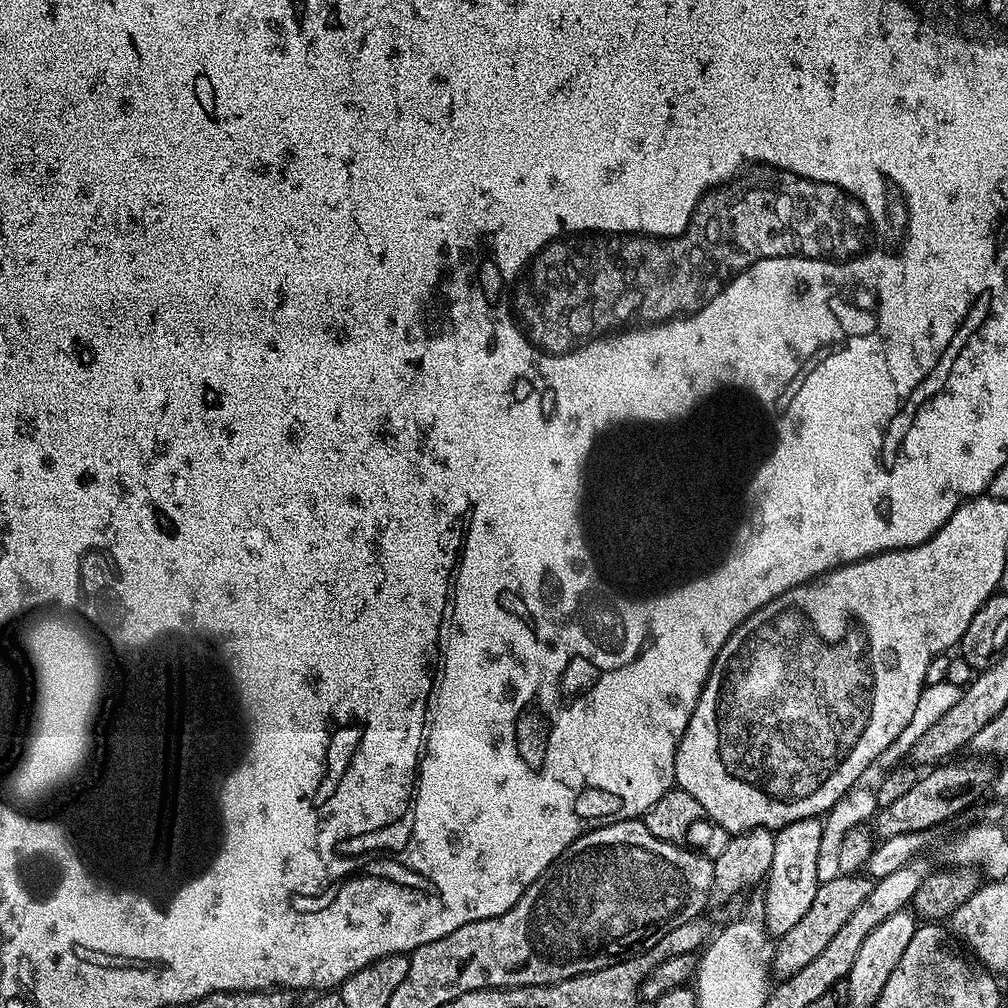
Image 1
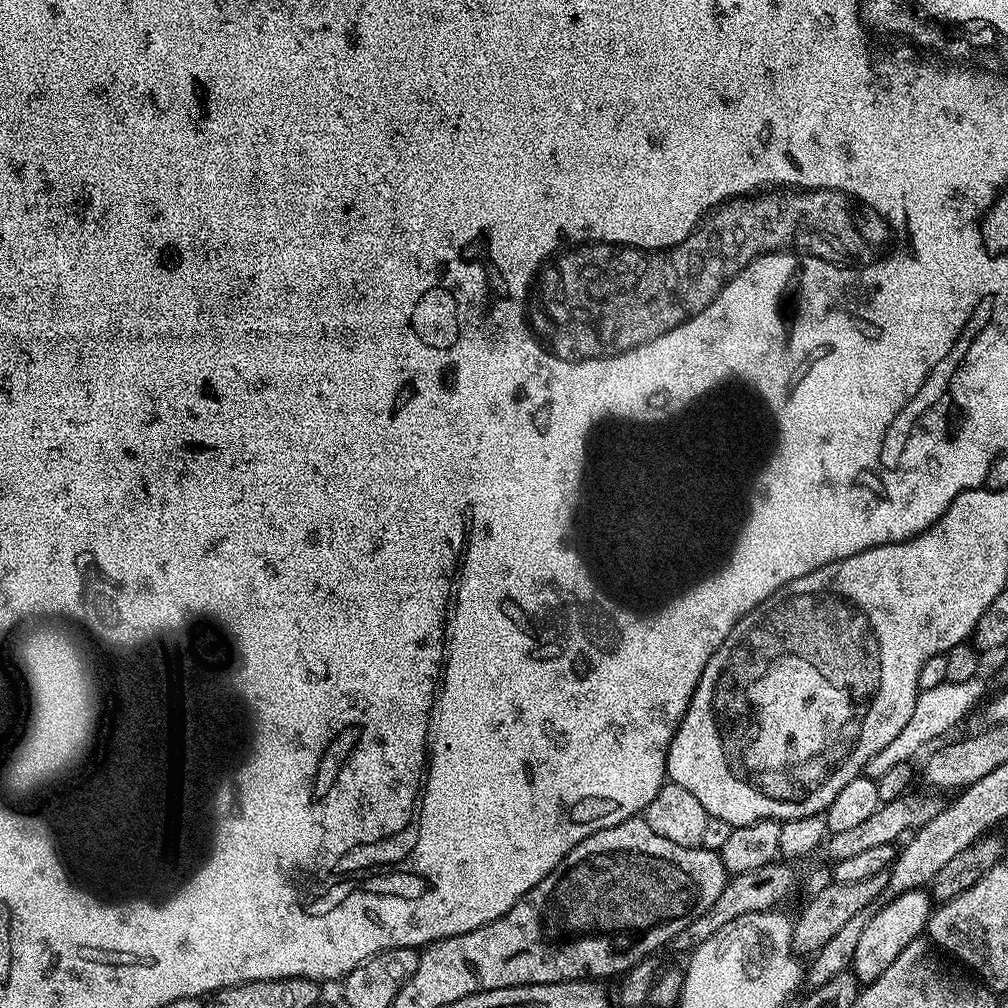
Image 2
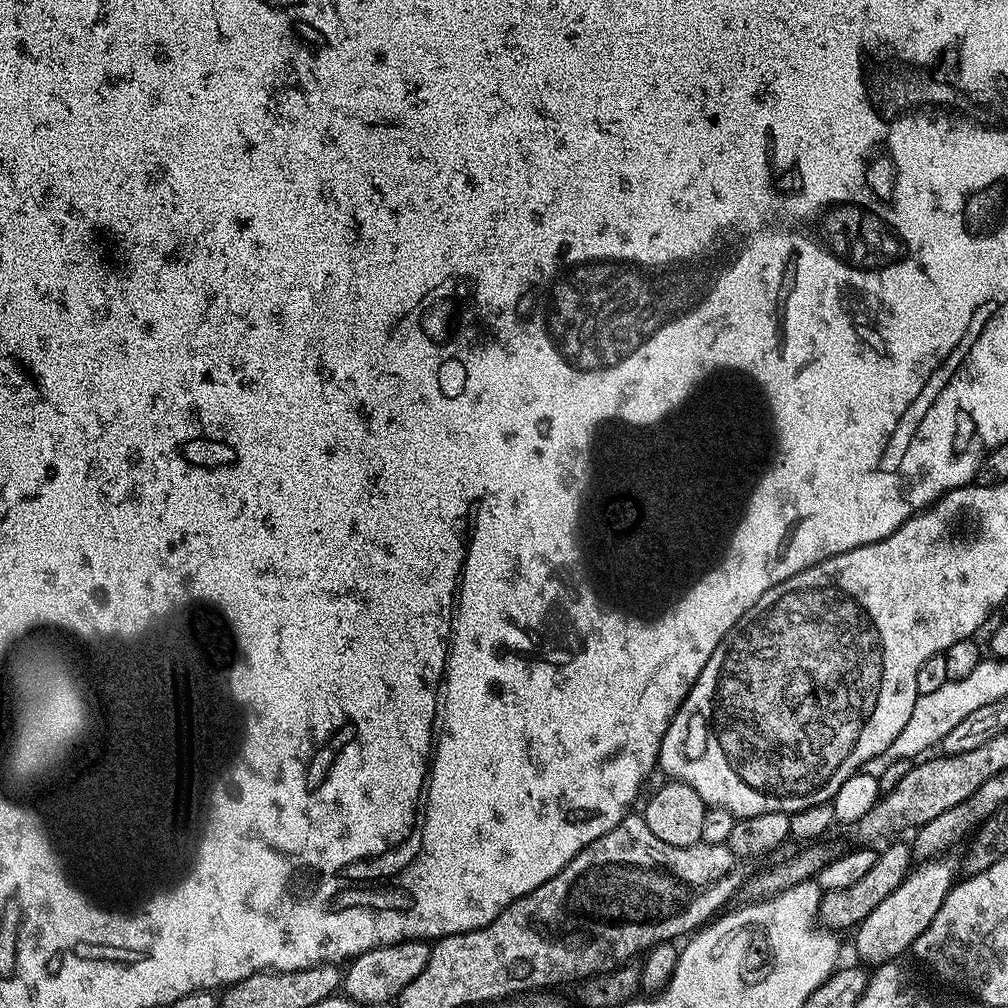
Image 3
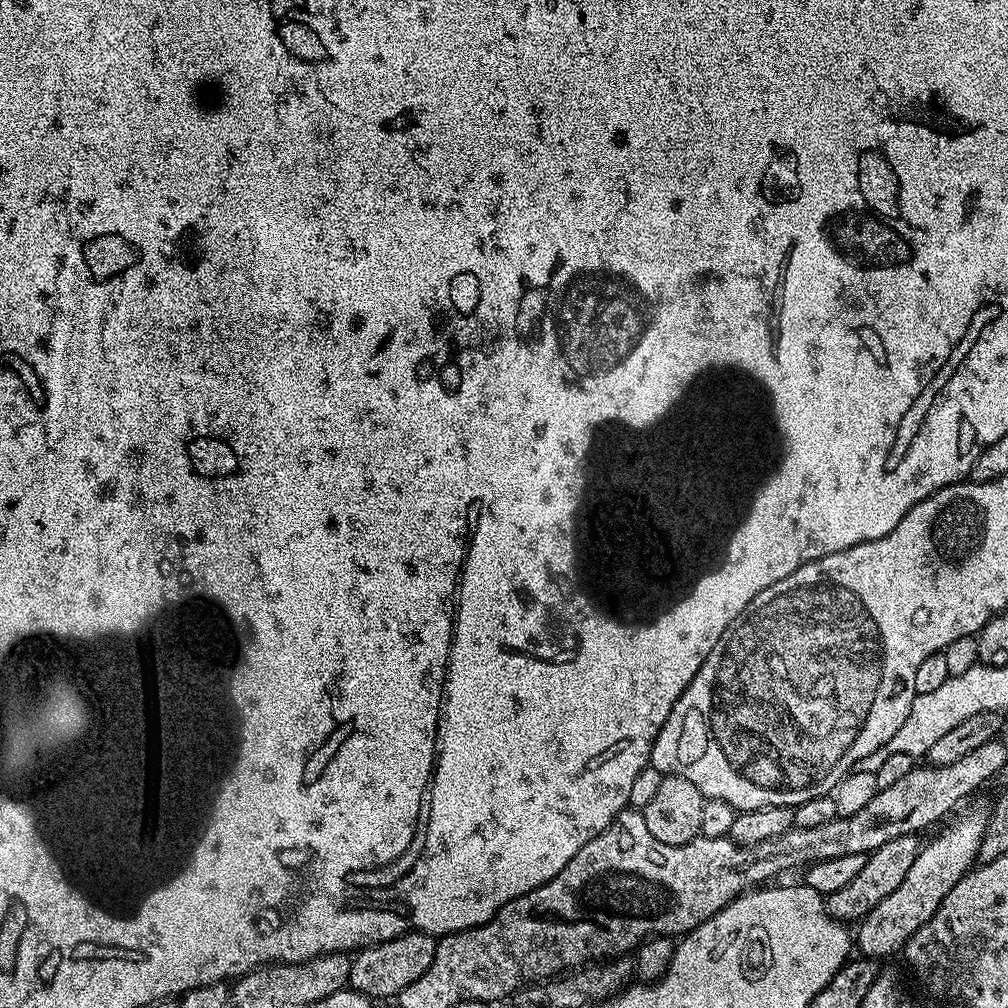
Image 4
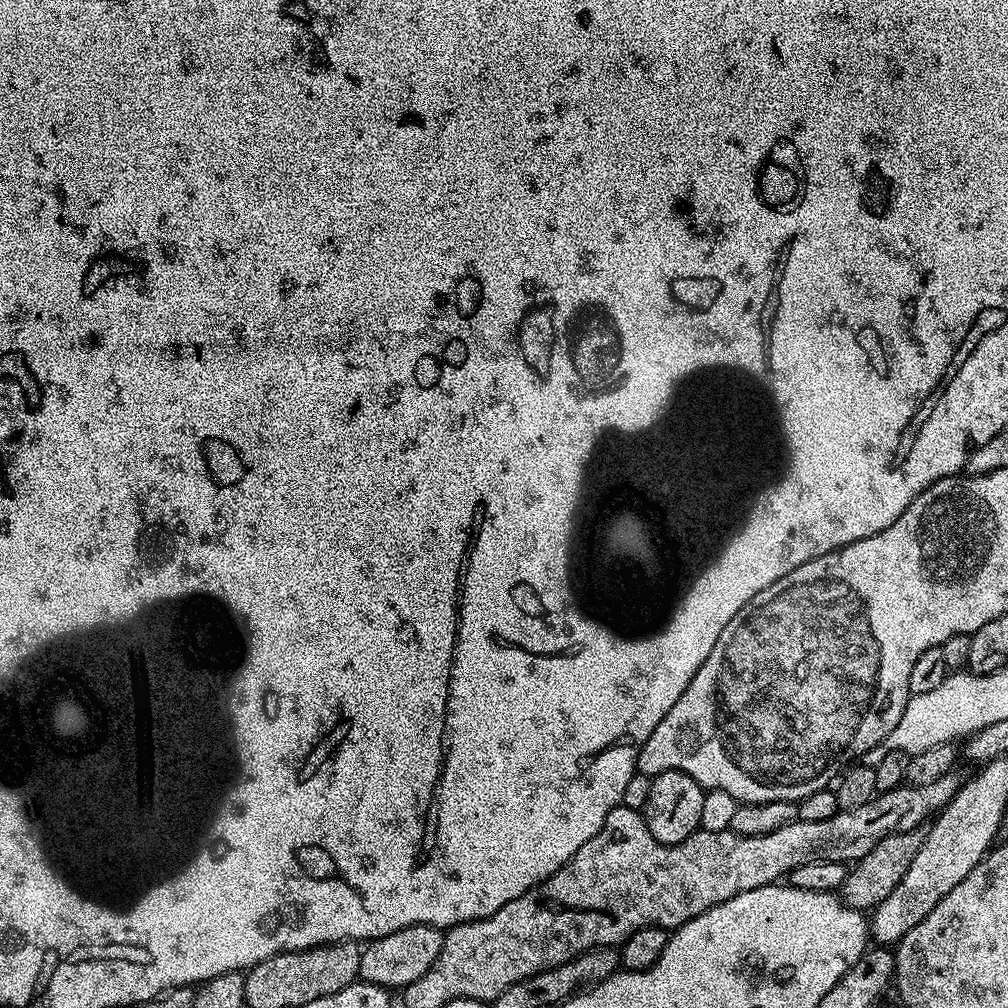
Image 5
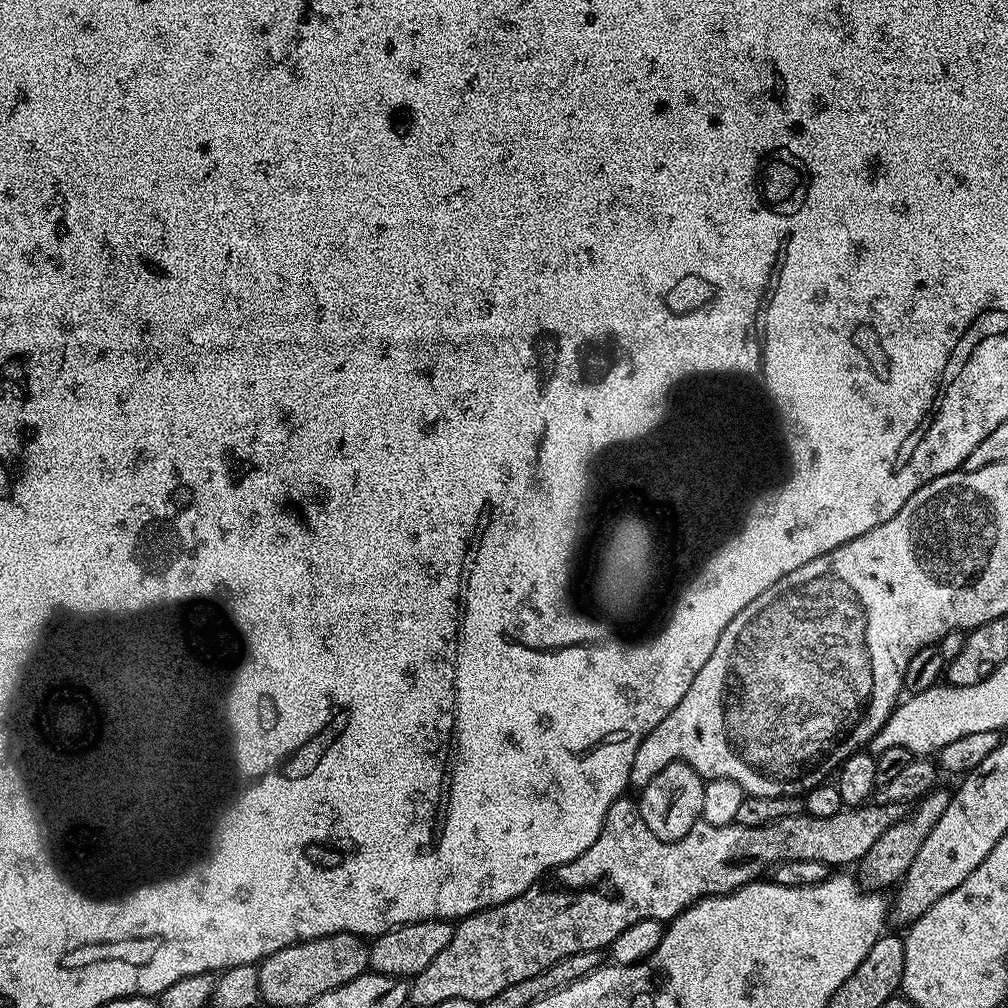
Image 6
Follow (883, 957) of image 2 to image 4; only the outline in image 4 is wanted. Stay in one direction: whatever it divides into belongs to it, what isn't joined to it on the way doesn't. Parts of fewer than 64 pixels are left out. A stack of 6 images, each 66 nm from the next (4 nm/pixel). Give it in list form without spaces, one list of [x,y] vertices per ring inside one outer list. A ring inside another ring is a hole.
[[[983,811],[963,812],[951,821],[953,824],[945,832],[921,847],[914,866],[910,866],[906,874],[906,882],[902,882],[894,894],[882,898],[882,902],[878,902],[878,906],[874,906],[874,910],[859,921],[857,928],[860,929],[854,932],[854,944],[858,952],[860,948],[861,957],[881,958],[899,953],[914,932],[930,922],[942,900],[973,867],[977,861],[976,851],[988,829],[988,818]]]

